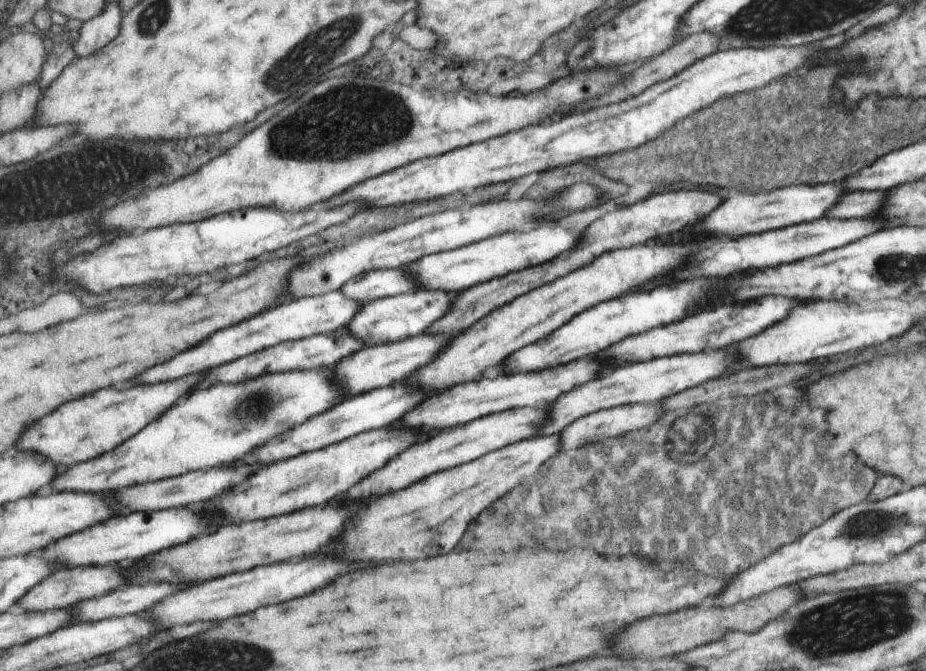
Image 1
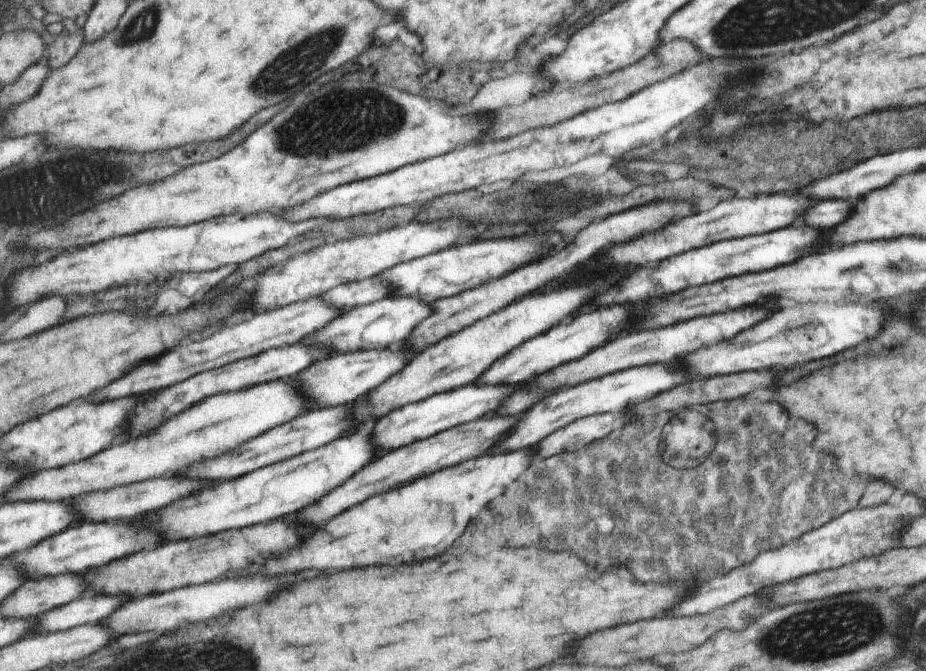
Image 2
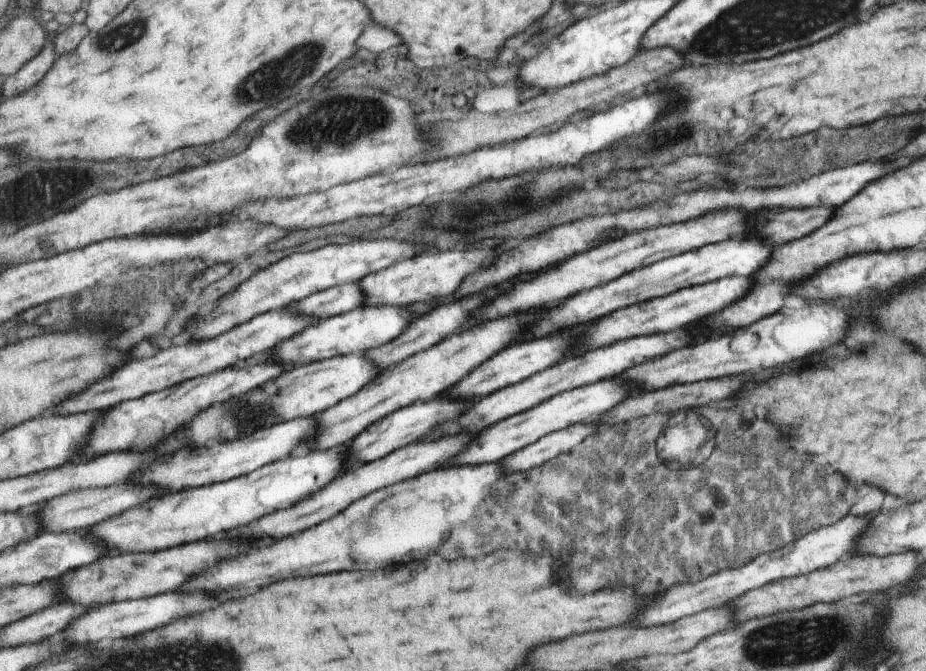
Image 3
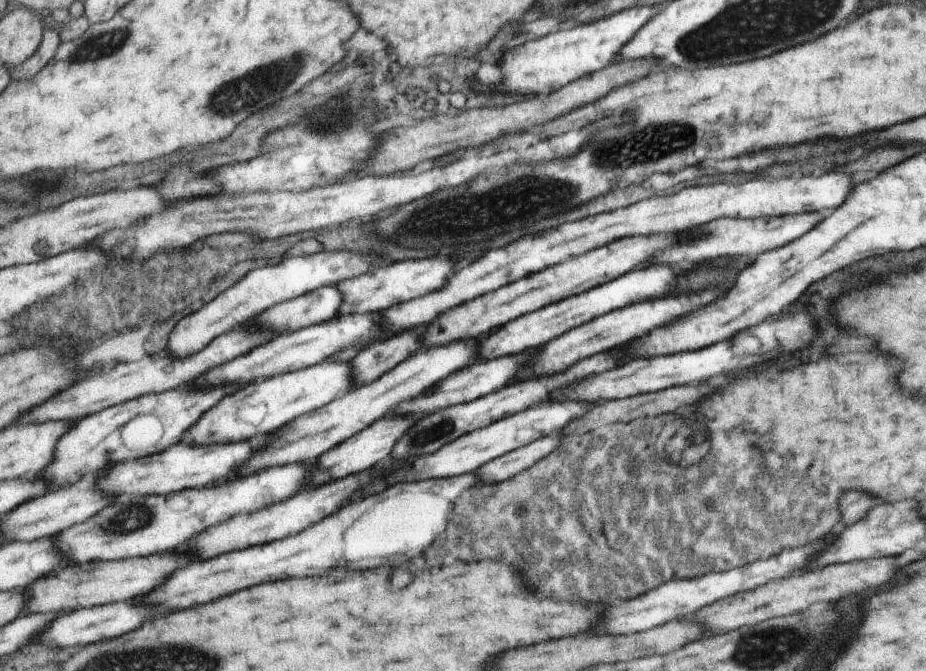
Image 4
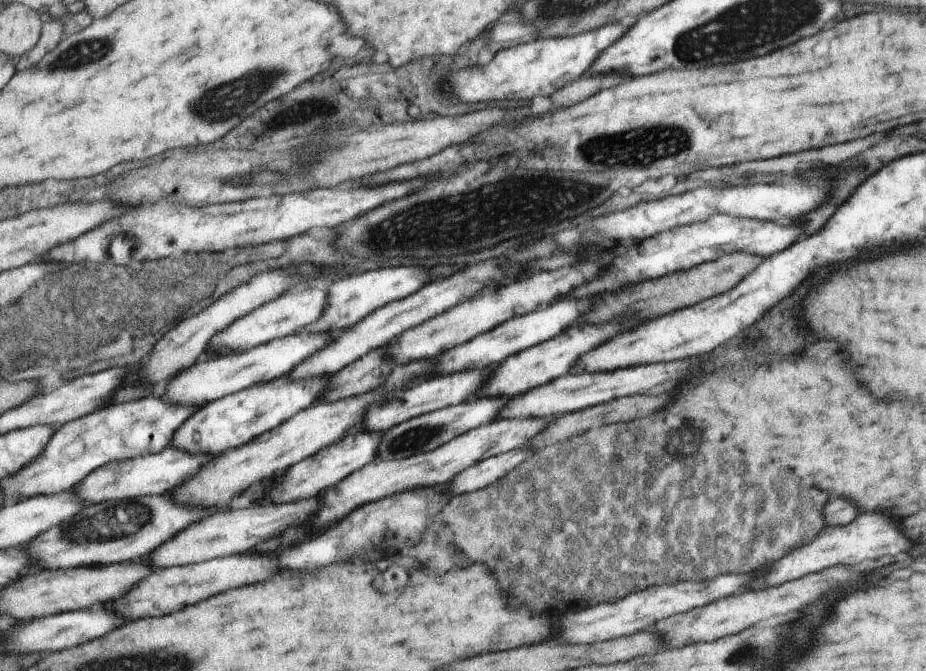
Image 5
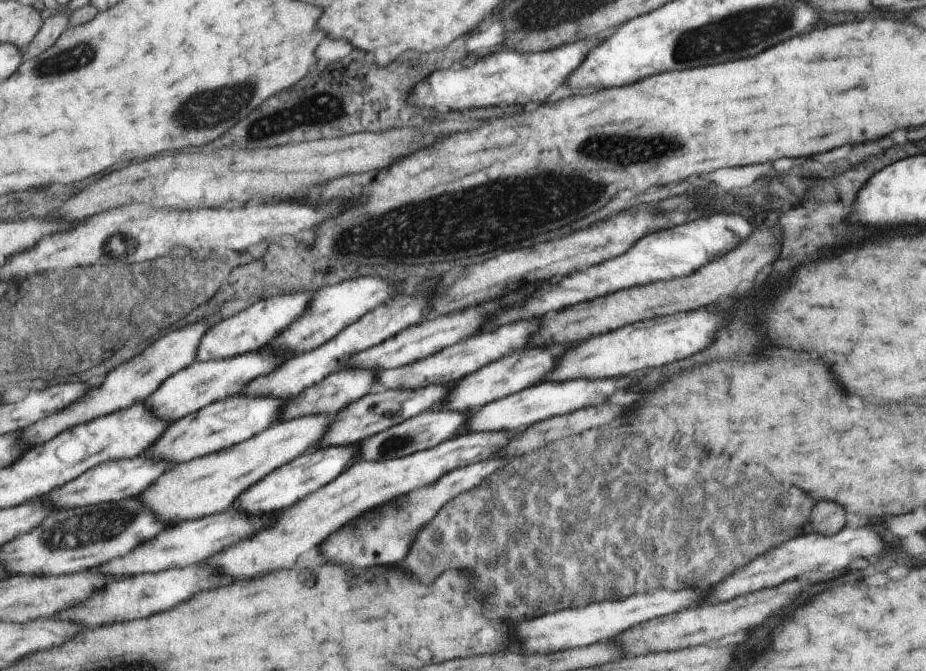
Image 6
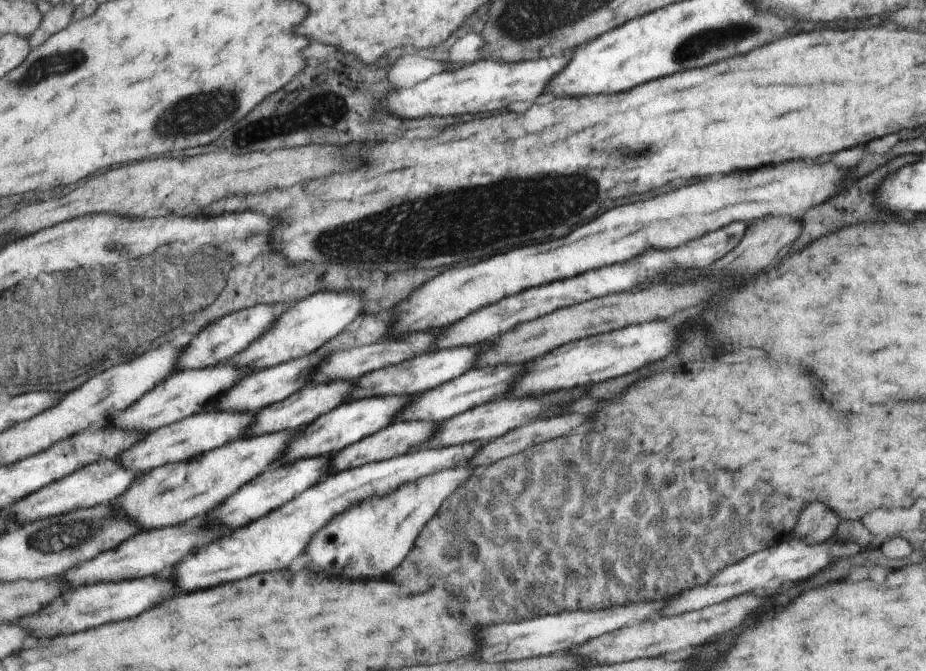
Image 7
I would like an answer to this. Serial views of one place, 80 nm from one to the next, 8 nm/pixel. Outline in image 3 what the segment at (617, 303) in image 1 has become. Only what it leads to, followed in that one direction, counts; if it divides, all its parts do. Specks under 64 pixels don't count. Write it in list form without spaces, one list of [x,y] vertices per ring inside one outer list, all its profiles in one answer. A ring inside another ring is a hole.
[[[563,332],[563,334],[555,334],[551,338],[545,338],[545,340],[533,340],[533,342],[525,342],[525,344],[519,344],[519,346],[507,346],[507,350],[503,350],[503,354],[499,354],[491,362],[487,362],[487,366],[479,366],[475,370],[475,374],[463,378],[463,382],[459,382],[459,386],[453,386],[449,390],[449,396],[451,398],[471,398],[471,396],[475,396],[476,399],[481,399],[494,394],[499,388],[511,386],[511,384],[515,384],[519,380],[525,380],[527,376],[531,376],[539,370],[545,370],[545,368],[557,364],[563,356],[571,356],[569,354],[571,342],[573,342],[571,334]]]

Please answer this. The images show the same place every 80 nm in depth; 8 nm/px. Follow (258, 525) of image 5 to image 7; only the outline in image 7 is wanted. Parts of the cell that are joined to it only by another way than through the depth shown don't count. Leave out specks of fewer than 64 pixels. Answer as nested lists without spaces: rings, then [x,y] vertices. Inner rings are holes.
[[[177,526],[177,528],[163,528],[163,530],[149,530],[139,532],[131,542],[123,542],[119,550],[106,550],[97,557],[74,565],[66,570],[62,580],[72,588],[87,586],[97,583],[121,582],[121,580],[133,580],[133,578],[145,578],[165,572],[165,568],[171,568],[179,564],[185,556],[193,552],[193,548],[199,548],[201,544],[207,544],[221,536],[221,528],[189,528],[189,526]]]

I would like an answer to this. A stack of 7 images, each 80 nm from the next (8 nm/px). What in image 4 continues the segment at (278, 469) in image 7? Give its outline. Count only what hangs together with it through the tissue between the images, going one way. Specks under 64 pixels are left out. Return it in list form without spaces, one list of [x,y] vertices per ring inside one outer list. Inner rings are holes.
[[[387,415],[383,420],[375,422],[368,426],[365,430],[358,432],[354,437],[348,438],[345,442],[338,444],[334,449],[328,450],[322,454],[316,461],[318,467],[316,471],[312,472],[313,480],[308,482],[311,486],[321,486],[331,481],[347,478],[349,475],[357,474],[367,470],[373,469],[377,464],[385,462],[398,443],[399,438],[403,434],[408,433],[409,428],[414,427],[417,421],[420,421],[425,415],[414,415],[413,417],[395,417]]]

